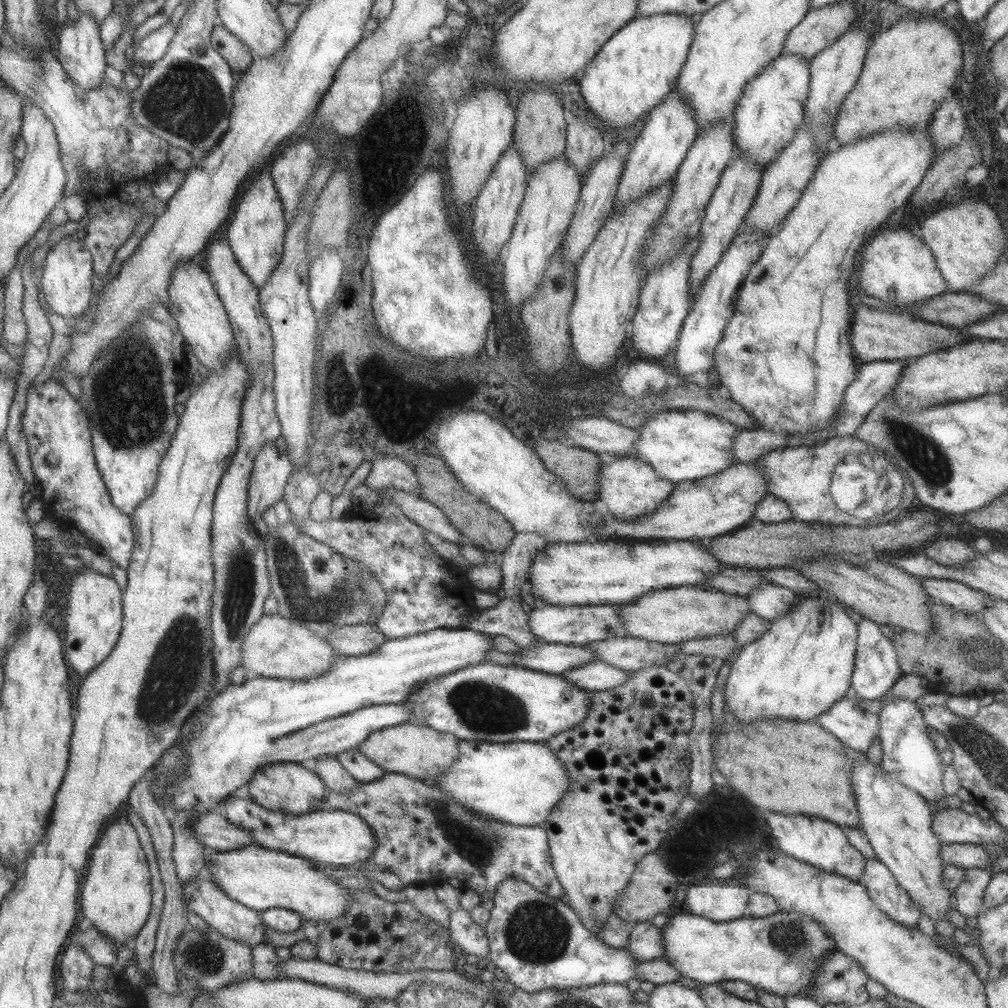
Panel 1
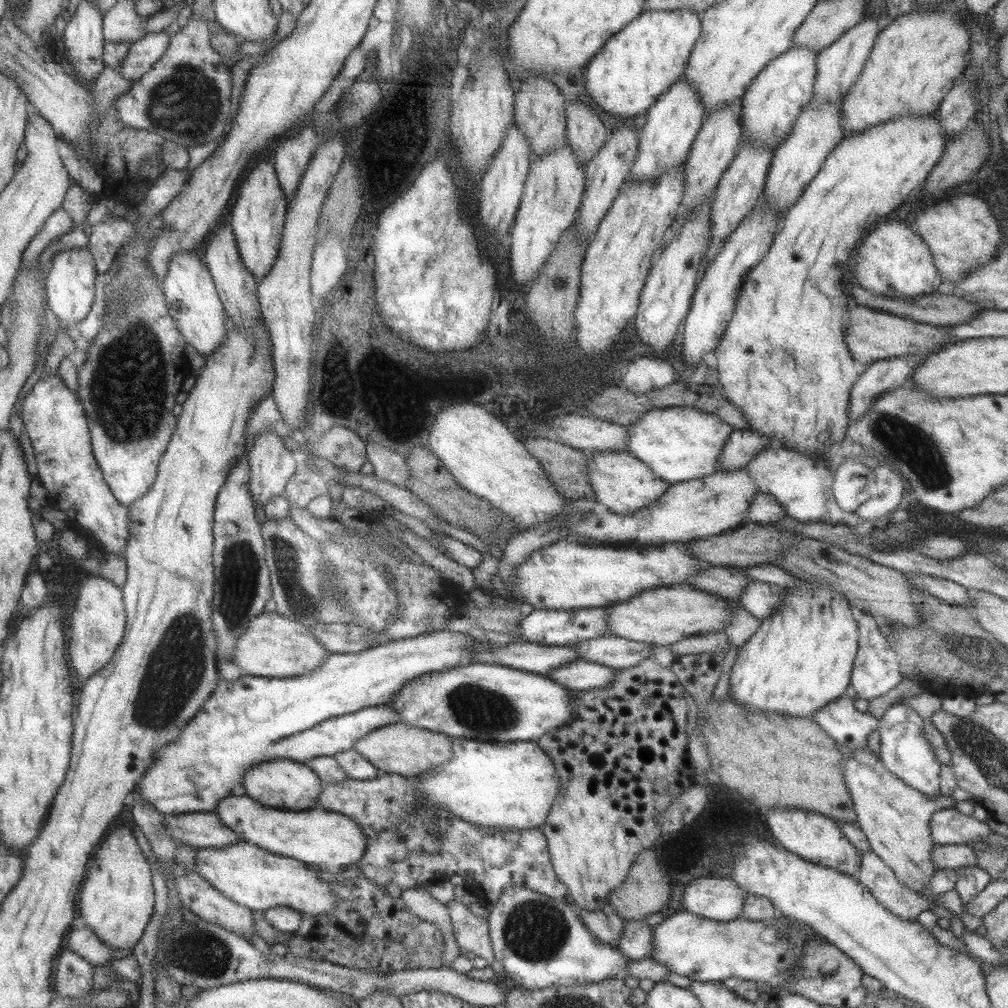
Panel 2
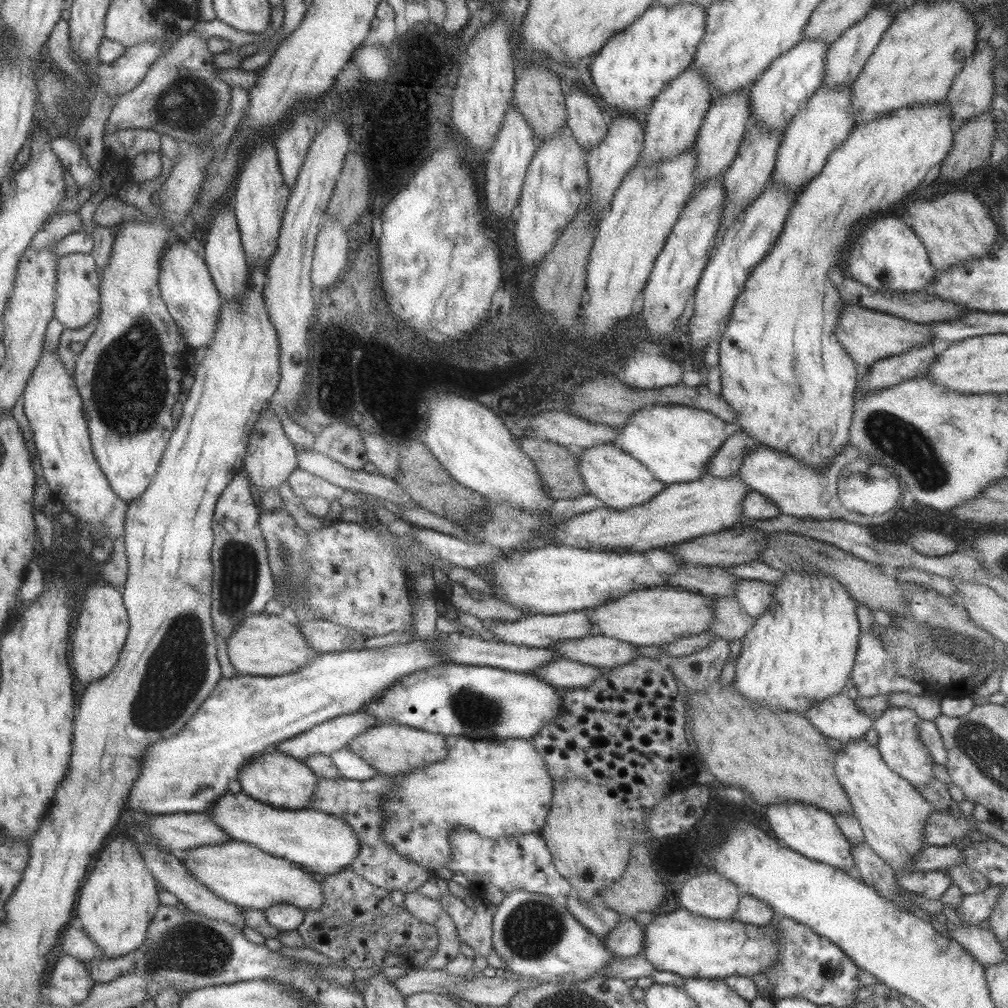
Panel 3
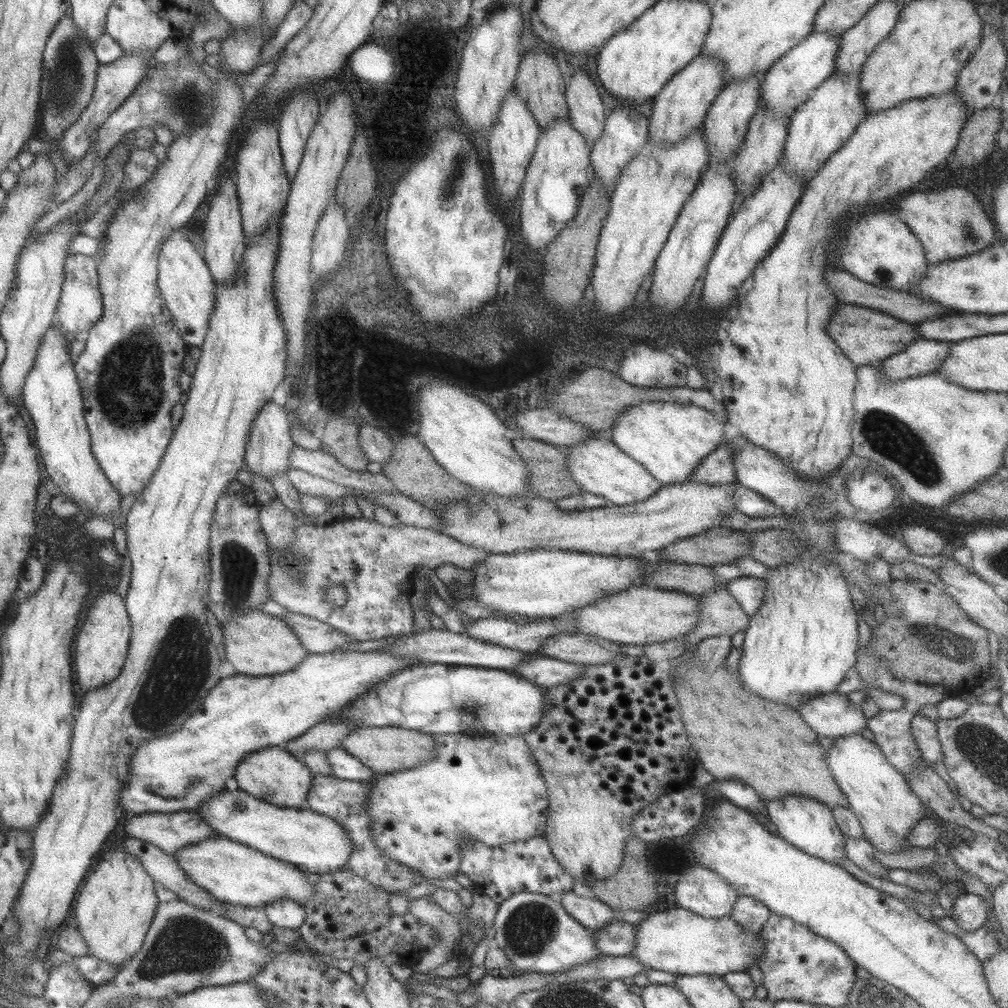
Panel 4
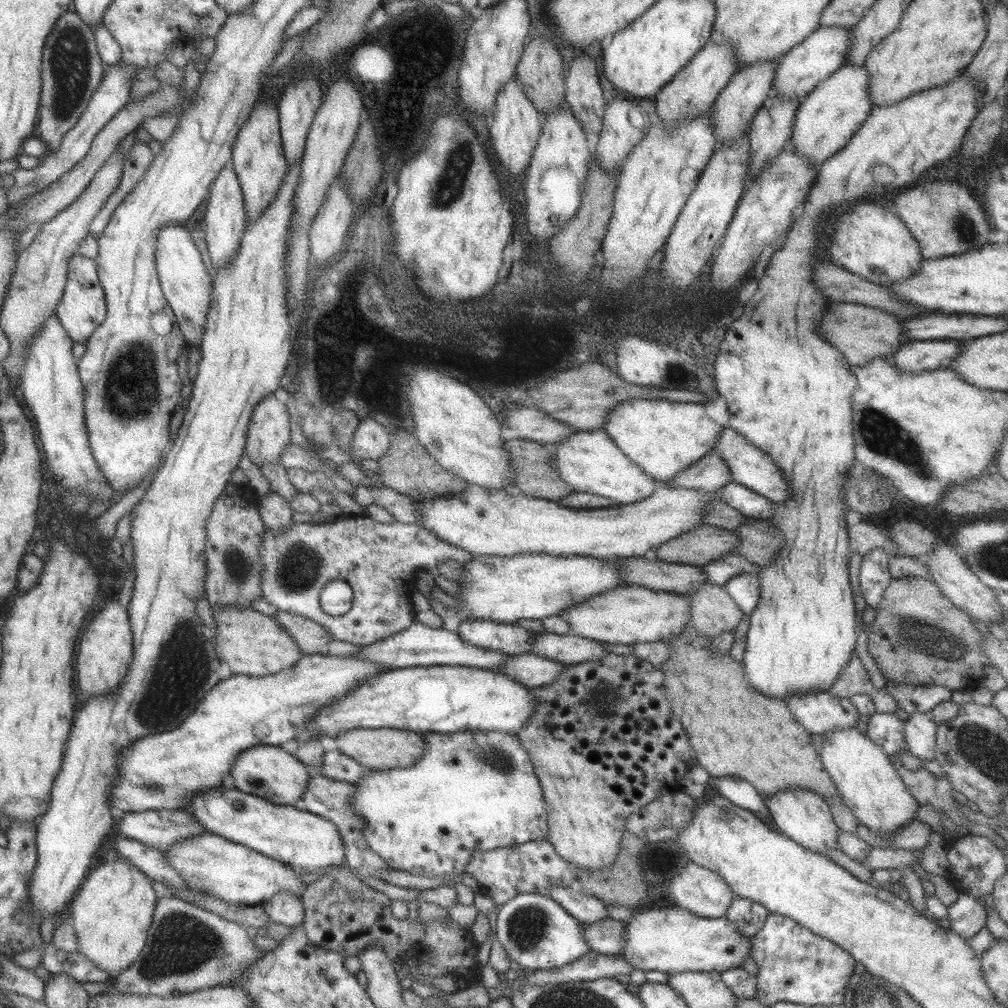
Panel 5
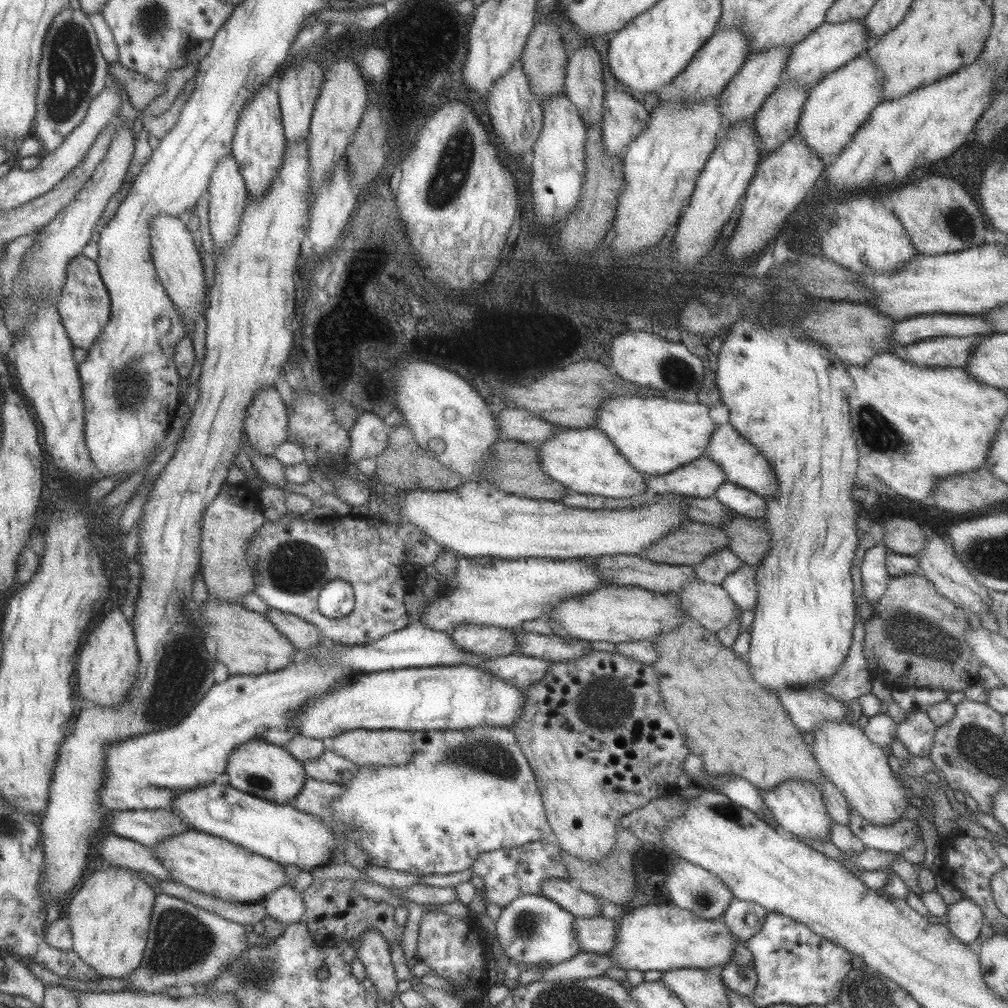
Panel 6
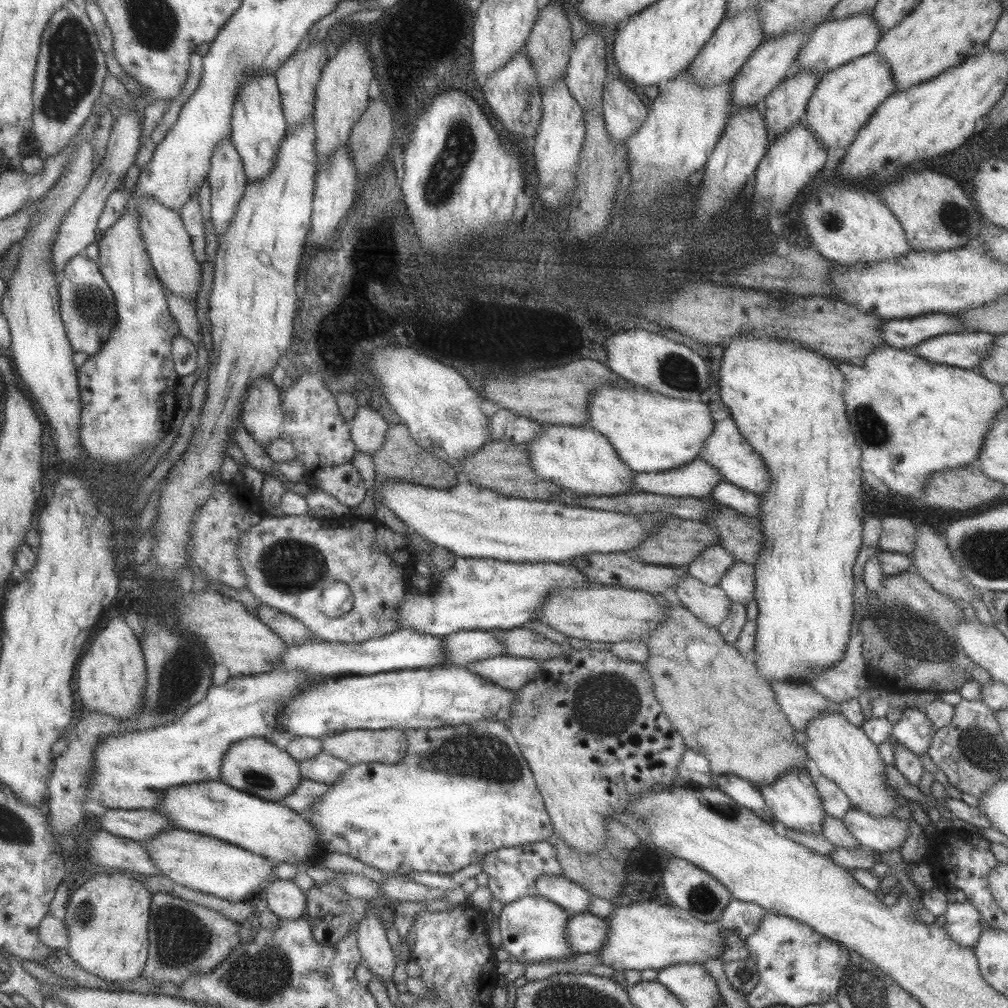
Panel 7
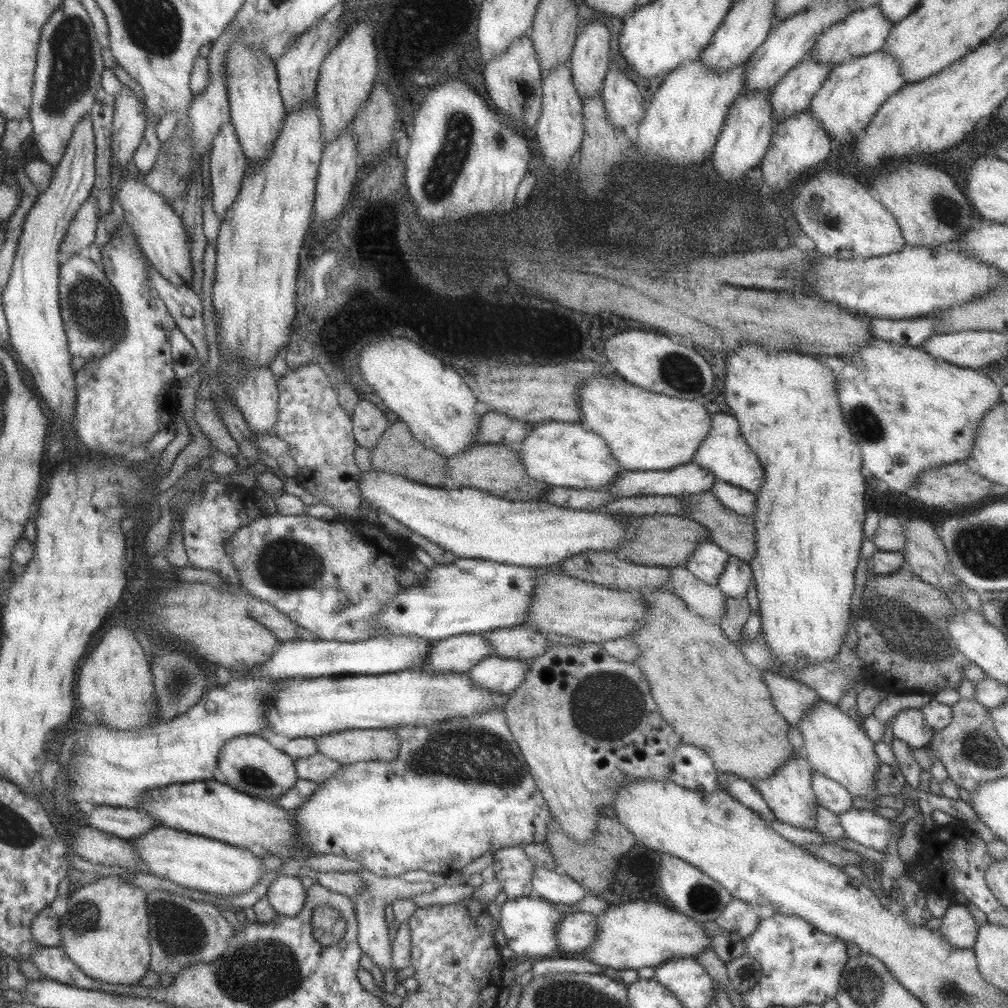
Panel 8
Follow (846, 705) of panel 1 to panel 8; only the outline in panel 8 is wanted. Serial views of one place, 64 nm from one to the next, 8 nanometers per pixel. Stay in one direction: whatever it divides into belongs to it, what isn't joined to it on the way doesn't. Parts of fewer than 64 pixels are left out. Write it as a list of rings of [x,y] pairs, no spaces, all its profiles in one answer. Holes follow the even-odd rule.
[[[771,670],[762,673],[762,681],[770,692],[771,704],[781,714],[787,725],[797,726],[807,710],[819,703],[820,696],[808,686],[789,676],[782,676]]]

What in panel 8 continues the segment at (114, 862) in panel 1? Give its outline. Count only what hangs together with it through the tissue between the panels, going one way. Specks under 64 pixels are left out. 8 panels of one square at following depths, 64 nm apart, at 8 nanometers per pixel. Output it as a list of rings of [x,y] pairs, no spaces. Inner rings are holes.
[[[108,875],[97,877],[69,894],[66,911],[59,917],[60,947],[79,970],[107,984],[136,985],[148,969],[150,959],[146,892],[133,883]]]

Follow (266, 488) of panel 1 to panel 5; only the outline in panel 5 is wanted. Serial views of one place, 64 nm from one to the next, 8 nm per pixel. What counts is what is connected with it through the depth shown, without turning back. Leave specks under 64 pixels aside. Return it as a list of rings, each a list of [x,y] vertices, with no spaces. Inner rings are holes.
[[[272,392],[251,413],[244,454],[259,468],[262,464],[278,462],[289,442],[289,414]]]

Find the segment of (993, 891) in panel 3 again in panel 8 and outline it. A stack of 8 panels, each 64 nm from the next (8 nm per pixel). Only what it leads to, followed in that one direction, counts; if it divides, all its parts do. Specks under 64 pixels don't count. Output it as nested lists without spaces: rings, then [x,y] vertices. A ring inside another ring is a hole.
[[[951,903],[941,919],[938,929],[949,944],[957,948],[973,948],[978,926],[967,906]]]

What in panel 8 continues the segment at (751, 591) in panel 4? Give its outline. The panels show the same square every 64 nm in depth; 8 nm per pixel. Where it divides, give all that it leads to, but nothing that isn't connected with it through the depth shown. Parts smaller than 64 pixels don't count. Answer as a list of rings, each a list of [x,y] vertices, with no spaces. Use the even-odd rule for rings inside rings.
[[[730,556],[716,585],[726,598],[743,598],[747,594],[751,578],[750,563]]]

